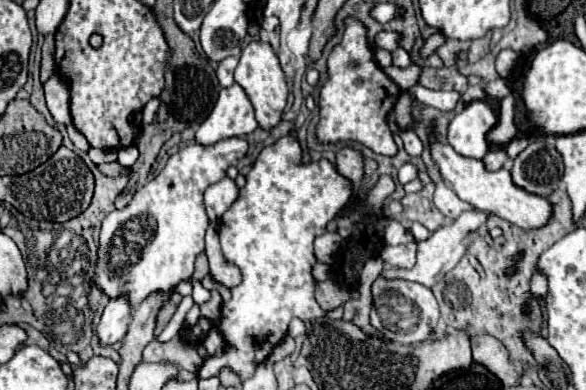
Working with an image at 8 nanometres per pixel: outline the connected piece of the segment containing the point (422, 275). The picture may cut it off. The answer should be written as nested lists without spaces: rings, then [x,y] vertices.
[[[477,209],[461,213],[449,225],[439,227],[437,231],[433,231],[429,239],[415,241],[417,243],[417,263],[415,263],[413,269],[383,269],[381,277],[383,279],[409,279],[409,281],[421,283],[425,287],[433,287],[437,281],[441,281],[445,277],[445,273],[449,269],[453,269],[463,259],[463,255],[467,253],[465,239],[469,239],[471,235],[475,235],[479,231],[479,227],[483,227],[487,223],[487,219],[489,219],[489,215],[483,213],[483,211],[477,211]]]

